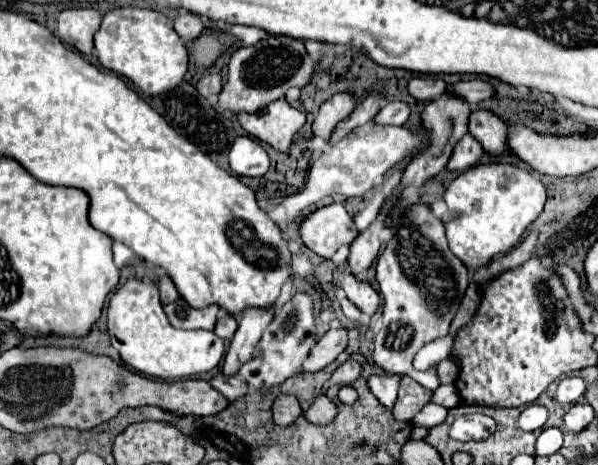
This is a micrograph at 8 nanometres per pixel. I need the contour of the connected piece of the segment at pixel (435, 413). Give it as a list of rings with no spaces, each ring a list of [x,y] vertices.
[[[430,402],[415,415],[413,423],[417,427],[435,427],[435,425],[441,425],[445,421],[448,411],[447,408]]]

